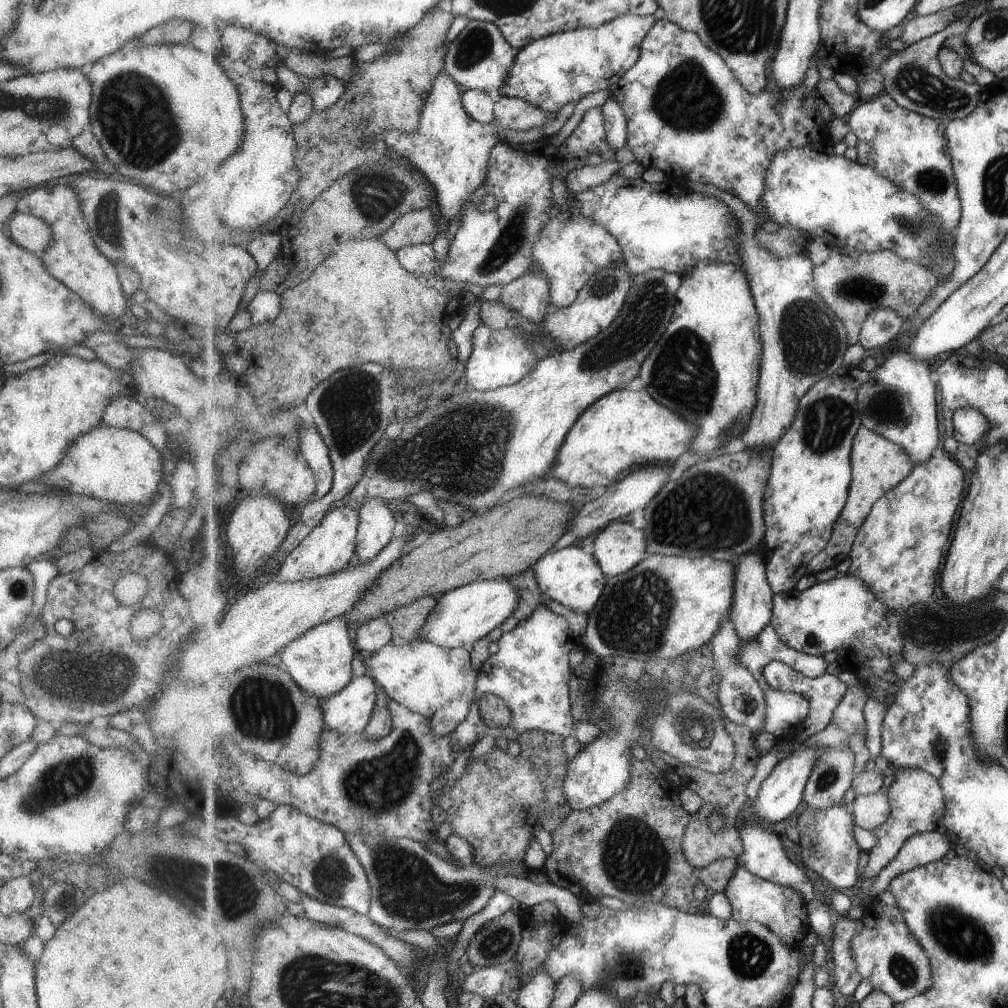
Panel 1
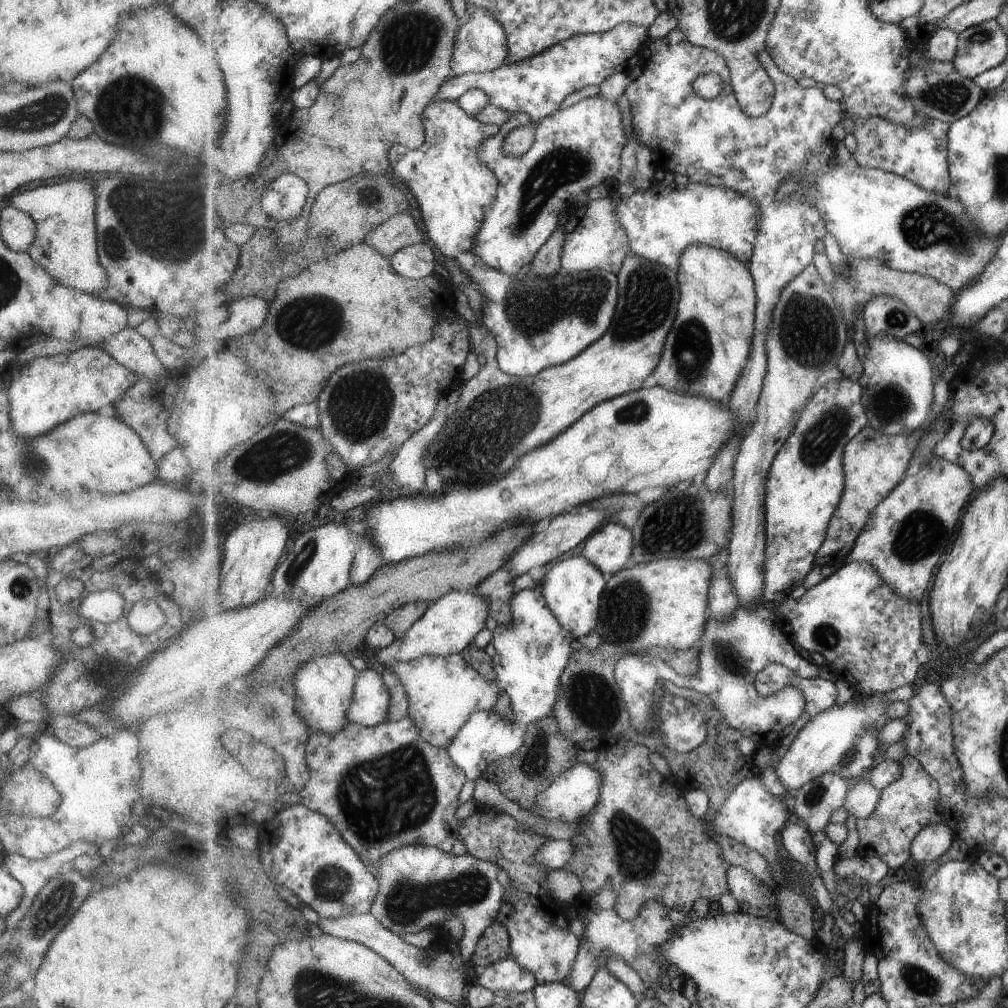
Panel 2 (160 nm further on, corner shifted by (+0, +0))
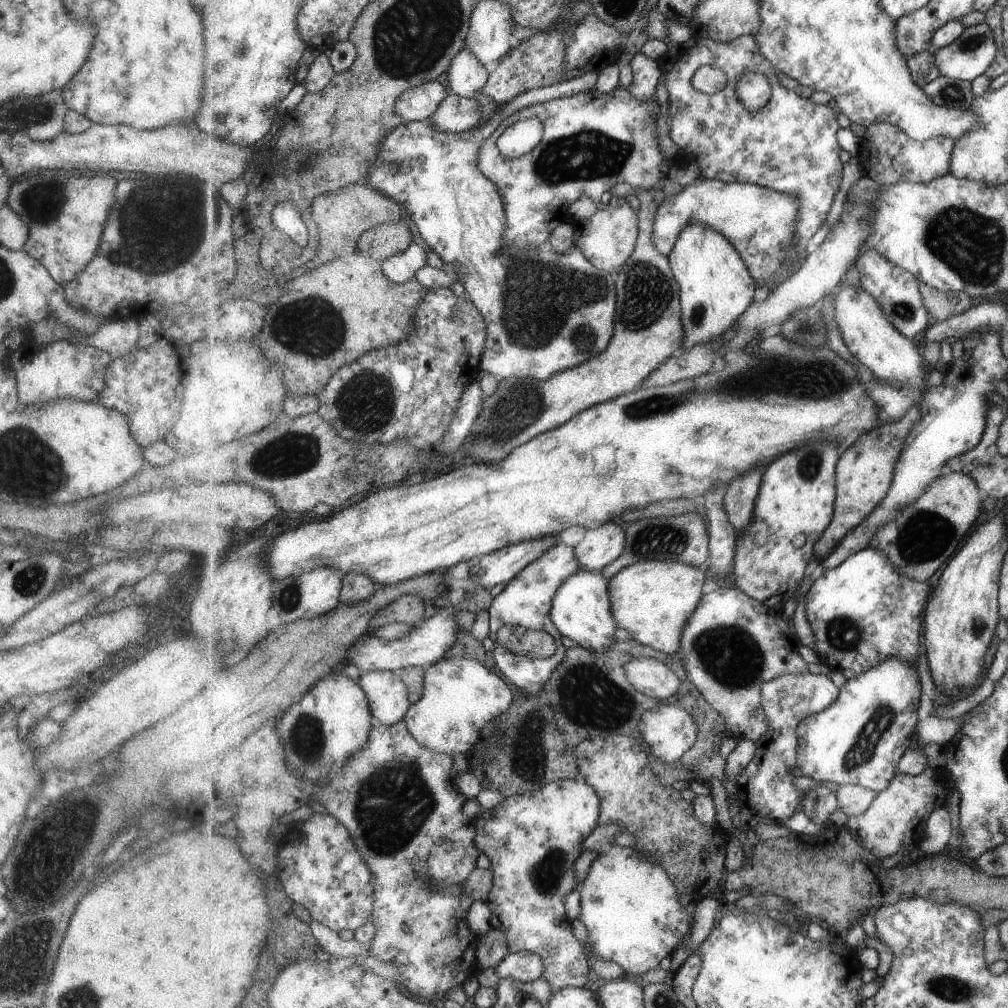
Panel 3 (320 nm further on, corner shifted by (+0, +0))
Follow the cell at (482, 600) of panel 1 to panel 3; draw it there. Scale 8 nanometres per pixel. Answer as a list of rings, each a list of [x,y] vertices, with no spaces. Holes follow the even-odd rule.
[[[447,603],[431,618],[424,620],[419,626],[415,626],[409,632],[409,636],[405,636],[401,640],[383,640],[383,638],[377,638],[373,633],[365,636],[365,642],[359,642],[349,650],[349,662],[351,665],[357,666],[361,672],[395,671],[400,673],[408,667],[432,666],[446,658],[447,650],[451,650],[451,646],[455,648],[457,634],[461,630],[463,630],[463,626],[457,620],[457,610]]]

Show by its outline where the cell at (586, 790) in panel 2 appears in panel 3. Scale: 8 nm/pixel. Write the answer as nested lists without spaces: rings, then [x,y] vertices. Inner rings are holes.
[[[561,779],[547,784],[547,787],[530,794],[511,794],[495,810],[481,811],[477,820],[475,846],[492,863],[493,888],[487,896],[490,909],[490,926],[499,929],[509,942],[510,953],[533,952],[539,954],[545,966],[543,978],[554,992],[563,988],[587,986],[591,976],[590,961],[581,942],[573,934],[572,921],[567,918],[565,898],[583,883],[577,880],[575,862],[581,857],[583,840],[586,840],[599,826],[600,804],[598,793],[585,780]]]

